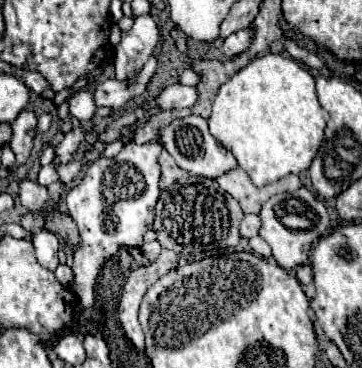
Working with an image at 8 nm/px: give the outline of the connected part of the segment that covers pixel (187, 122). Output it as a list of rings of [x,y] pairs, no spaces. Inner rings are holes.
[[[188,115],[184,119],[172,121],[168,127],[164,127],[160,131],[160,137],[162,137],[162,143],[164,143],[166,151],[174,157],[178,167],[184,169],[184,171],[190,171],[194,175],[216,179],[218,175],[222,175],[222,173],[226,173],[226,171],[236,167],[234,155],[222,143],[218,143],[212,137],[212,133],[208,129],[208,121],[198,117],[198,115]]]

